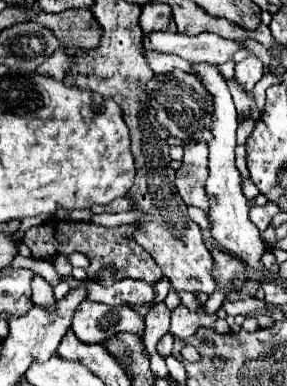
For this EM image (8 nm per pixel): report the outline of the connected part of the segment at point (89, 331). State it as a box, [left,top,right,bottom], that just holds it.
[71,301,145,343]

